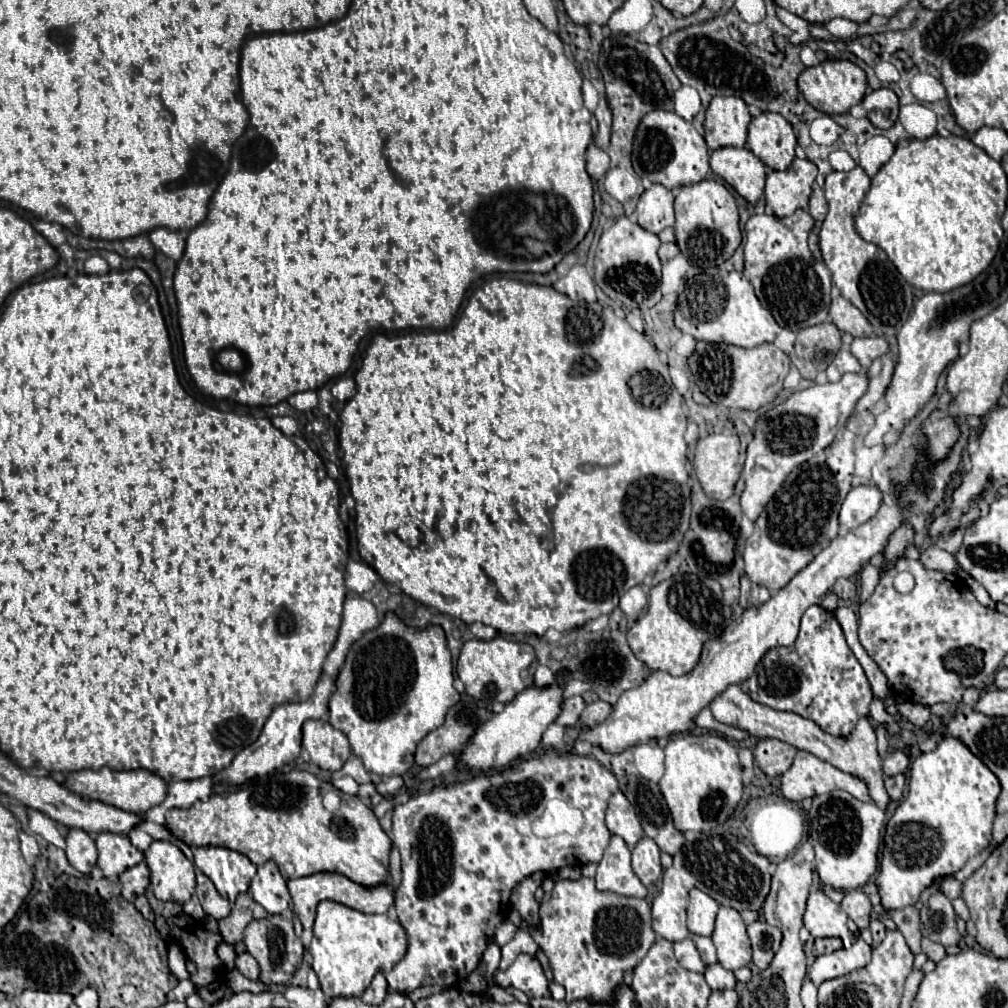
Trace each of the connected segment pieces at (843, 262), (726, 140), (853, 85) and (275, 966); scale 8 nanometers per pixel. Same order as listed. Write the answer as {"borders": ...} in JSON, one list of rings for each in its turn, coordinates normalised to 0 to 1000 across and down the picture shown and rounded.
{"borders":[[[[849,165],[843,171],[825,171],[819,177],[819,198],[823,202],[823,210],[813,226],[813,248],[819,264],[825,270],[825,280],[833,288],[833,292],[843,298],[857,315],[865,321],[867,329],[879,335],[891,331],[895,321],[901,317],[907,306],[905,284],[893,274],[887,262],[881,258],[879,250],[869,242],[855,238],[855,234],[847,226],[847,214],[863,187],[863,177],[859,171]]],[[[710,95],[706,97],[700,109],[698,121],[698,137],[704,149],[712,149],[718,145],[740,145],[742,123],[746,115],[738,99],[732,95]]],[[[819,60],[813,65],[804,65],[800,67],[794,77],[792,77],[792,85],[796,89],[796,93],[800,95],[800,99],[812,107],[817,113],[839,113],[843,111],[845,105],[853,103],[857,93],[859,93],[859,73],[853,65],[841,62],[841,60]]],[[[276,907],[276,909],[264,909],[260,913],[250,913],[242,925],[242,937],[244,937],[244,944],[248,944],[256,952],[256,958],[258,958],[256,974],[260,976],[288,976],[290,968],[300,956],[302,938],[296,929],[292,935],[292,919],[290,919],[288,907],[286,909]]]]}

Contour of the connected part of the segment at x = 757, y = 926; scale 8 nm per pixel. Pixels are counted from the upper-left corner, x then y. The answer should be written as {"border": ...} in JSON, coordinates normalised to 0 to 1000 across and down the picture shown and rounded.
{"border":[[[756,911],[746,915],[742,919],[742,929],[746,933],[746,954],[754,960],[754,962],[760,962],[764,952],[768,950],[768,946],[772,944],[774,940],[774,935],[776,935],[776,925],[764,917],[760,917]]]}

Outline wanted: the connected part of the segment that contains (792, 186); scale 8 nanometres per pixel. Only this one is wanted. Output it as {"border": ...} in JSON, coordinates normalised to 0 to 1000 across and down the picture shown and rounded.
{"border":[[[790,157],[778,171],[764,171],[760,177],[760,202],[770,214],[778,216],[792,206],[802,206],[806,183],[812,175],[812,167],[804,159]]]}

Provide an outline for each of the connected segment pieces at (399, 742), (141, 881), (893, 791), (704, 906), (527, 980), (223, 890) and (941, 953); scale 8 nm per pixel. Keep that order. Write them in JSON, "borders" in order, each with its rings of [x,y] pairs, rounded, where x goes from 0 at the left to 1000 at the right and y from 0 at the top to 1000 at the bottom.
{"borders":[[[[383,609],[383,615],[373,625],[349,639],[333,675],[333,687],[327,692],[325,716],[345,730],[349,746],[359,752],[363,764],[375,770],[399,770],[411,760],[413,738],[440,716],[444,702],[454,694],[456,688],[450,683],[448,653],[438,623],[413,625],[401,621],[391,609]]],[[[139,855],[139,857],[127,861],[125,865],[121,865],[117,873],[121,877],[121,889],[131,895],[131,893],[135,893],[135,889],[143,887],[143,883],[147,881],[149,863],[147,863],[147,859],[143,855]]],[[[891,768],[891,770],[881,770],[879,772],[879,784],[883,788],[885,794],[893,794],[895,792],[895,786],[899,782],[899,770],[897,768]]],[[[687,883],[683,895],[683,923],[692,929],[706,929],[712,901],[714,897],[706,889],[696,883]]],[[[514,946],[514,950],[502,962],[492,962],[490,974],[498,980],[504,980],[504,978],[514,980],[522,984],[526,990],[546,988],[544,970],[540,968],[540,962],[532,952],[532,948],[526,948],[526,946]]],[[[214,839],[192,841],[190,845],[194,861],[212,875],[220,891],[234,893],[236,887],[248,881],[255,861],[242,847]]],[[[921,931],[915,933],[915,944],[919,944],[921,950],[927,952],[927,954],[933,954],[933,952],[938,948],[938,940],[937,940],[935,937],[927,937],[927,935],[921,933]]]]}

